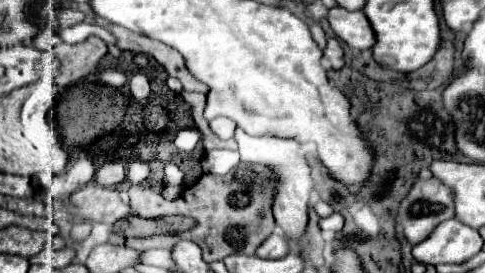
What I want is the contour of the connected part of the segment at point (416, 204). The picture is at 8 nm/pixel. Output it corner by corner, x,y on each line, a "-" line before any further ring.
437,178
417,180
399,206
397,224
411,244
423,242
435,226
455,218
455,194

